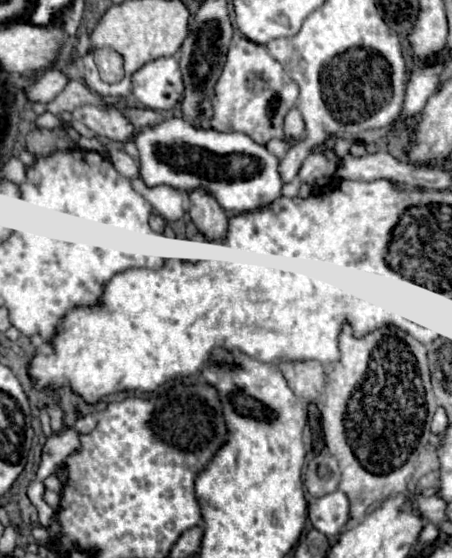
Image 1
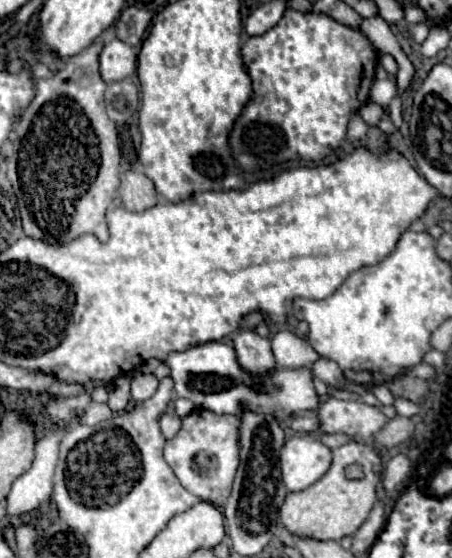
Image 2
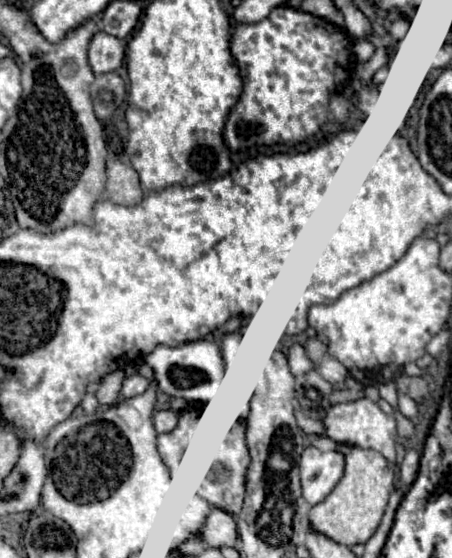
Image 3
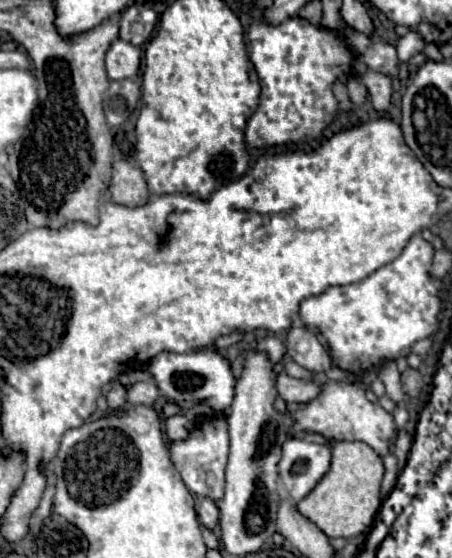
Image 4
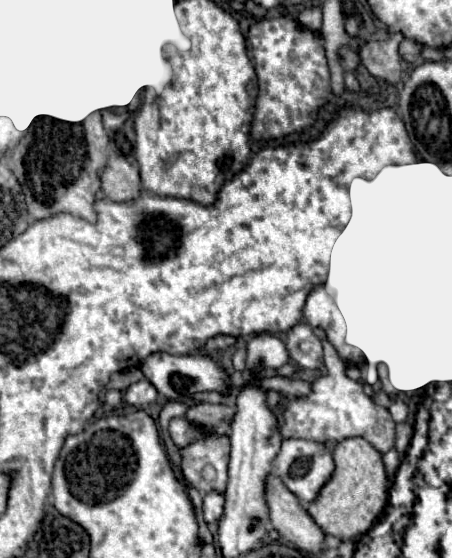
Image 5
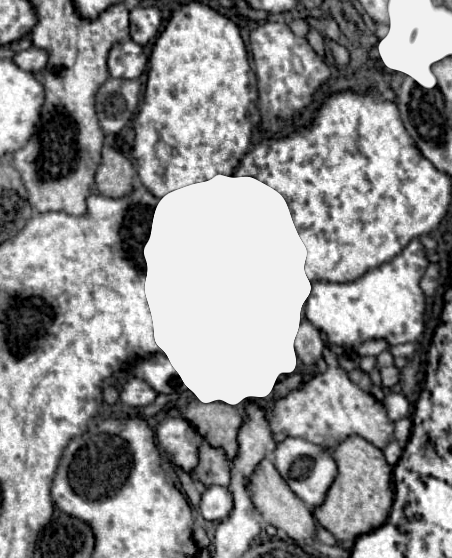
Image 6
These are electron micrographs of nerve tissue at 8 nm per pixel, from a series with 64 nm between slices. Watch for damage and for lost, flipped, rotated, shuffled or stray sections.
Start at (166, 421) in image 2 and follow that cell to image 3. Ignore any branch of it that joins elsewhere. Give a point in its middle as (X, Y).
(165, 421)

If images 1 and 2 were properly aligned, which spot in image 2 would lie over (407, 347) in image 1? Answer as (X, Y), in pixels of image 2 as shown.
(40, 234)

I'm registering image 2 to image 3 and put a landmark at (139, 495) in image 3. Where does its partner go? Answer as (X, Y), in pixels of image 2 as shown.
(148, 500)

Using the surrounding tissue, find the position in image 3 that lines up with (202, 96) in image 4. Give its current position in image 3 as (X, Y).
(189, 90)

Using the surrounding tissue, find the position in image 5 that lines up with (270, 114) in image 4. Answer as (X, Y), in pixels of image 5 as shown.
(270, 114)

